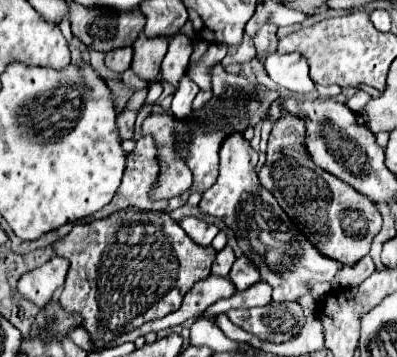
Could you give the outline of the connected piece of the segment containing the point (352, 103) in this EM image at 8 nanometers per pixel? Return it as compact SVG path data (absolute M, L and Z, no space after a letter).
M359 90L353 98L349 98L345 104L353 110L353 112L359 112L359 110L363 110L365 108L365 104L369 102L369 98L373 98L371 94L367 94L367 92L363 92L363 90Z

